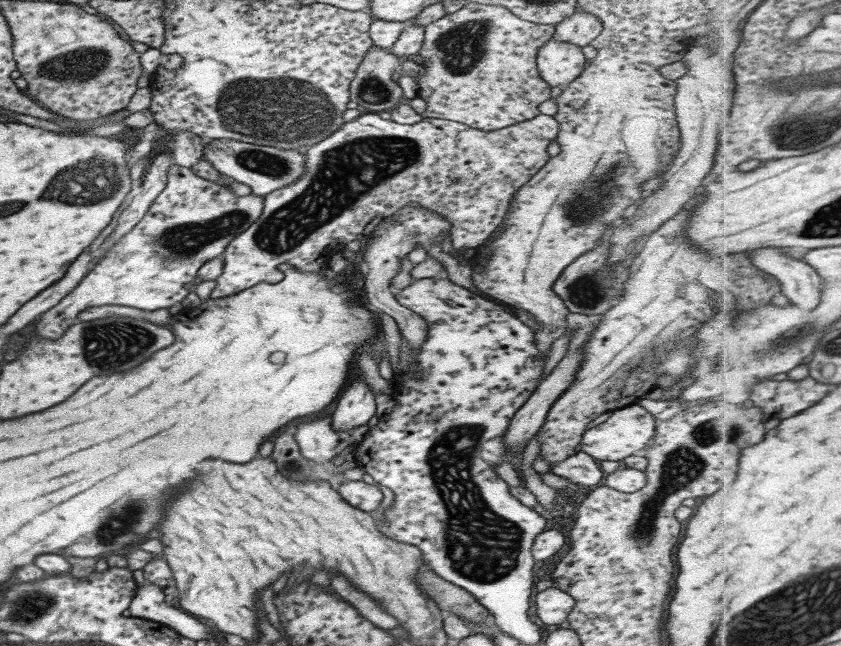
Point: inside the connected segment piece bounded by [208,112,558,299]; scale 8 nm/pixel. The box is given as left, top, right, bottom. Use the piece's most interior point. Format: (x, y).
(370, 167)

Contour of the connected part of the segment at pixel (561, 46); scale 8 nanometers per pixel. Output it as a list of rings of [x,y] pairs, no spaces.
[[[552,38],[544,42],[536,54],[539,78],[550,87],[565,87],[581,74],[586,64],[581,47]]]

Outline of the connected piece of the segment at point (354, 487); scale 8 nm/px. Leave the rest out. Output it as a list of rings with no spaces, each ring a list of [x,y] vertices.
[[[345,480],[339,484],[336,491],[347,504],[370,514],[375,511],[381,501],[381,491],[377,486],[361,480]]]

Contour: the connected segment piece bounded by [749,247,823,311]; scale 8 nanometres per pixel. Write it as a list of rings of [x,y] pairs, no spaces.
[[[779,247],[760,248],[749,254],[761,271],[779,280],[789,302],[803,311],[813,311],[821,304],[823,278],[813,265],[789,256]]]

